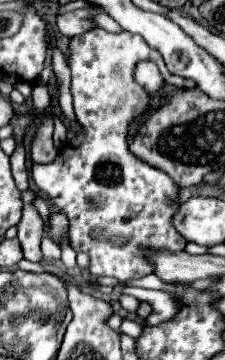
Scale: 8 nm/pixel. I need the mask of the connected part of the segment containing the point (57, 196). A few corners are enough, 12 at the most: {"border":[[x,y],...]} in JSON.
{"border":[[136,34],[74,36],[82,134],[38,190],[68,216],[94,276],[152,272],[144,248],[184,250],[178,186],[128,150],[150,110]]}

